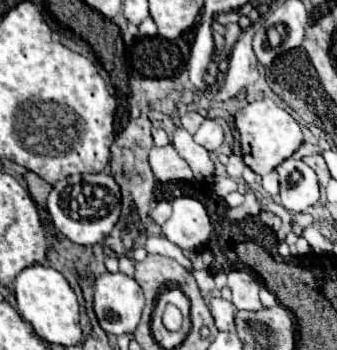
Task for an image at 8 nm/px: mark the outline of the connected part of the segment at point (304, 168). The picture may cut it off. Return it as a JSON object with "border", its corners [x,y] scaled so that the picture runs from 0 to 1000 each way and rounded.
{"border":[[[852,451],[822,474],[834,583],[858,606],[911,606],[947,577],[941,497],[893,457]]]}

